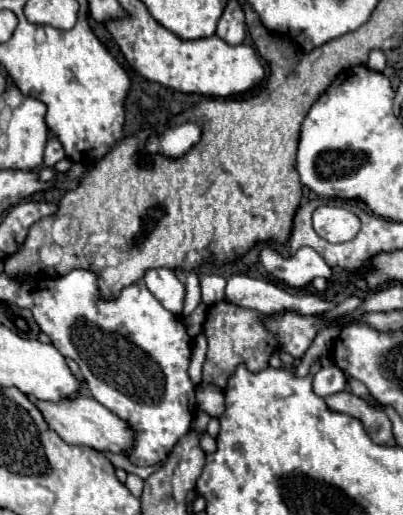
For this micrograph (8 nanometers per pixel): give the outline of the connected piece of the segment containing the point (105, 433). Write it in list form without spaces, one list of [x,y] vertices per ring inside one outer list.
[[[79,394],[75,398],[61,398],[59,402],[43,402],[35,400],[37,410],[43,414],[47,426],[59,434],[67,444],[83,444],[95,450],[111,450],[115,454],[127,454],[135,444],[135,432],[129,428],[125,420],[111,414],[103,404],[95,402],[95,398]]]

